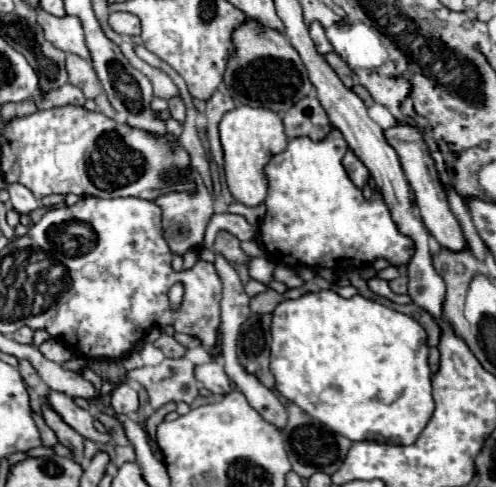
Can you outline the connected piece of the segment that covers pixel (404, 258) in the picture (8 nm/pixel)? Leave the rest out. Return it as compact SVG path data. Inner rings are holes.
M331 128L319 142L293 138L289 146L281 154L275 154L265 166L267 182L291 182L277 186L283 196L275 202L271 198L271 204L267 202L267 214L261 224L261 242L275 262L283 266L305 264L311 268L335 268L337 262L337 268L359 268L377 258L385 258L393 266L409 264L415 242L399 232L379 190L367 200L349 180L342 164L347 150L343 134Z

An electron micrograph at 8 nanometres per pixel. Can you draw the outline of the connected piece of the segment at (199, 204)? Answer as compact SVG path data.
M191 170L191 178L197 184L197 192L195 194L171 192L171 194L159 196L159 200L155 200L155 204L159 204L159 208L163 210L163 232L165 232L165 240L167 240L169 248L175 254L185 254L191 246L201 246L205 228L209 224L209 218L213 216L211 194L207 192L207 188L205 188L201 176L197 174L197 170Z

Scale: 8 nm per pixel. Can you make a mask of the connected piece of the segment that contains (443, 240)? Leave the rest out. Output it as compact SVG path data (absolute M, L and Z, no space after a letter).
M397 124L389 130L385 130L385 136L387 136L387 142L395 148L399 160L401 160L401 166L403 166L403 172L407 176L407 182L413 190L413 196L415 196L415 204L417 204L417 210L421 214L421 220L425 224L425 228L429 230L429 234L447 250L451 252L463 252L467 250L467 240L465 240L465 234L463 234L463 228L459 224L459 220L455 218L455 214L451 212L449 208L449 200L447 200L447 194L445 194L445 188L443 184L439 182L439 176L437 176L437 170L435 170L435 164L427 152L427 146L423 144L423 138L419 136L419 132L415 132L413 126L407 126L407 124Z

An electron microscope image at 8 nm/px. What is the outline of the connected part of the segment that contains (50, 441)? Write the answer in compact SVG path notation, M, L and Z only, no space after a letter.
M33 414L33 416L35 416L35 424L37 424L39 432L41 432L43 446L55 446L55 444L57 444L57 436L55 436L55 432L45 424L45 420L43 420L39 414Z

